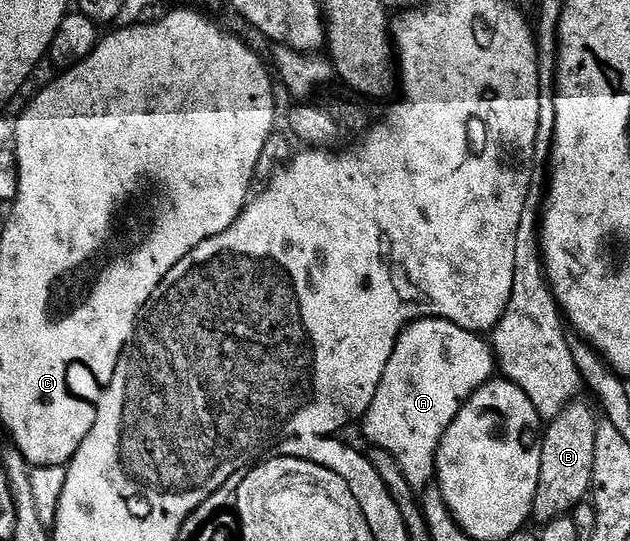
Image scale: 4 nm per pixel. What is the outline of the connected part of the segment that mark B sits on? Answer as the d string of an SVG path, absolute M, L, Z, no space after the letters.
M582 399L567 402L541 436L540 483L537 484L533 518L545 525L581 504L591 492L599 418Z

